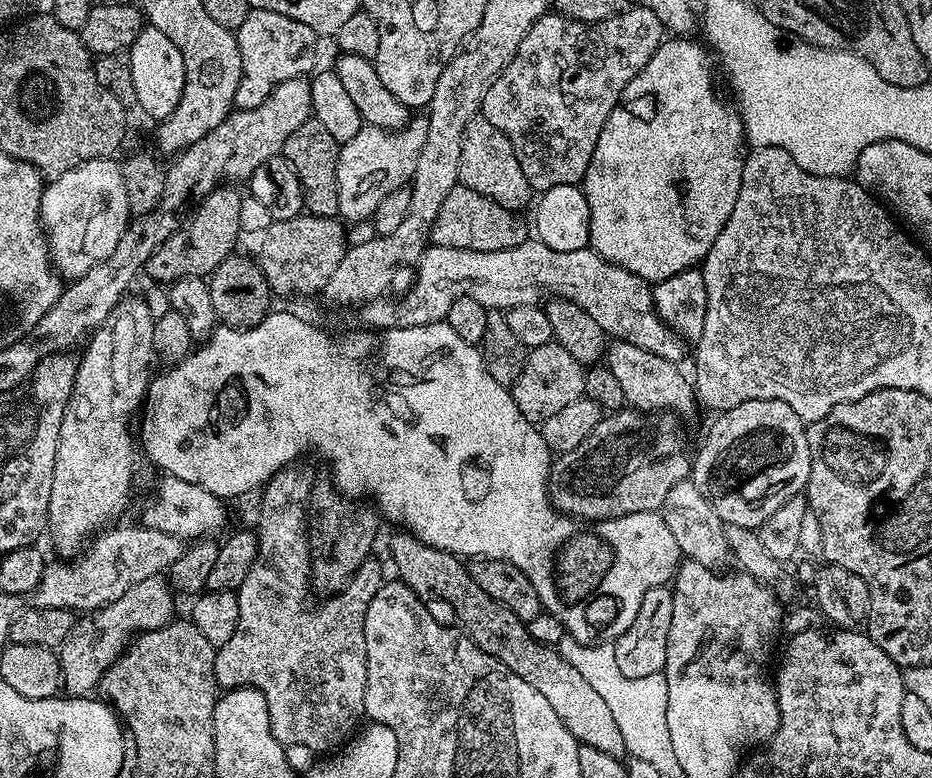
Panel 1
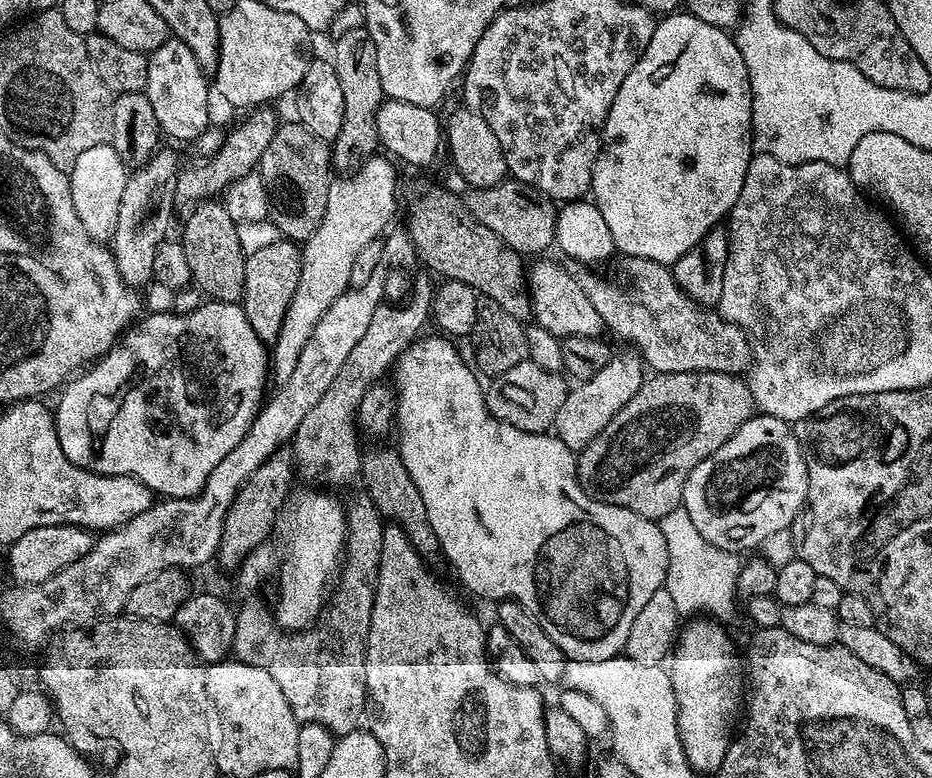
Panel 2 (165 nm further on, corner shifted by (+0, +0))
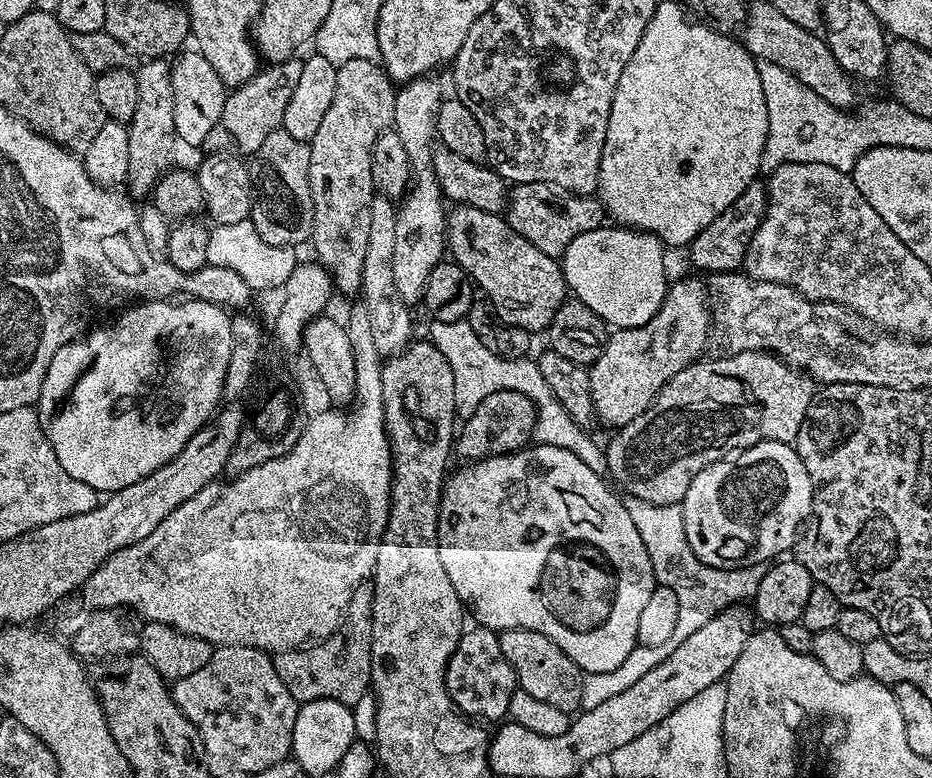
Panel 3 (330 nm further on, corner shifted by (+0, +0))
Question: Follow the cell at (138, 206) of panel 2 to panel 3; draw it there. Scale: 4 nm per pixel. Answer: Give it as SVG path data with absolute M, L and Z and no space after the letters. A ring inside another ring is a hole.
M148 58L135 69L138 102L134 102L134 114L126 127L130 138L130 166L126 188L133 197L151 197L153 188L161 176L173 167L172 155L178 149L174 126L174 86L172 66L164 58Z

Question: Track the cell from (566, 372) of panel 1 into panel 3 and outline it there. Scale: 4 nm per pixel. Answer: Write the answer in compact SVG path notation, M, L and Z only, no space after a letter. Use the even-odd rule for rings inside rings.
M498 390L482 398L482 402L463 421L454 440L455 455L461 456L461 461L475 462L487 460L490 456L504 456L507 452L518 452L529 443L535 421L536 407L530 398L526 398L526 394L518 394L514 390Z

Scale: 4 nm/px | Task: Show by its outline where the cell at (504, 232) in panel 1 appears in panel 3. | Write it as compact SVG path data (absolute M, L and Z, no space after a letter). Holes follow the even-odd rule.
M526 182L515 185L509 191L506 219L514 231L522 234L526 242L538 246L542 254L560 258L570 246L570 242L578 238L578 234L586 234L601 227L605 223L606 213L603 204L595 195L579 196L546 182Z

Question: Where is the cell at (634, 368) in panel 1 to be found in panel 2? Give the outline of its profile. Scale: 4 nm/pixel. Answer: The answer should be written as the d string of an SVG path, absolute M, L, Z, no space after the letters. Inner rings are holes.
M540 258L536 265L526 272L530 316L539 327L550 330L550 334L558 337L566 336L599 336L605 335L606 329L602 322L602 314L594 310L594 302L586 294L583 283L575 280L566 269L552 260Z

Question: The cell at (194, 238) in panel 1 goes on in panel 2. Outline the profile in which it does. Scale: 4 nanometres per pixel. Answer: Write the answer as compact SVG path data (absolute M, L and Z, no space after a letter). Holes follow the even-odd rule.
M257 106L247 113L241 124L227 129L222 146L211 156L196 158L193 164L185 163L176 175L176 200L192 200L199 202L219 197L228 185L253 171L262 158L262 150L270 146L270 138L274 138L278 127L278 119L271 112L271 107Z

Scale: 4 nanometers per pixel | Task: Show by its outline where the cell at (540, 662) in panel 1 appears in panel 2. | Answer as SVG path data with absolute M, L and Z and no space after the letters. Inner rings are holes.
M395 447L376 448L373 452L365 451L360 462L360 480L362 485L364 484L363 491L374 502L381 517L403 528L414 550L418 550L425 558L432 558L432 555L440 552L440 543L430 526L430 518L426 518L426 505L422 502L422 494L418 494L414 478L406 474L406 466Z

